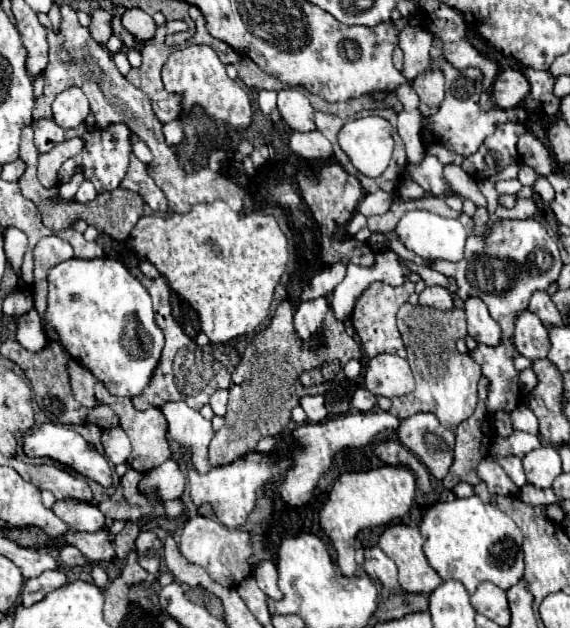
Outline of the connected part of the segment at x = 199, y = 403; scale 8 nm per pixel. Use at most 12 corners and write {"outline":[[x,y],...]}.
{"outline":[[139,269],[165,335],[137,409],[185,401],[201,409],[231,377],[171,317],[169,285]]}

